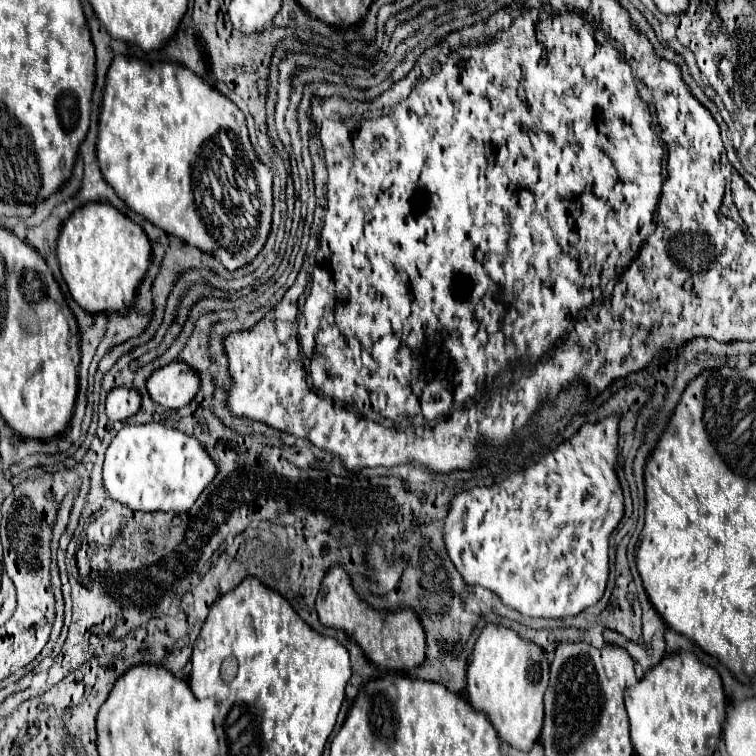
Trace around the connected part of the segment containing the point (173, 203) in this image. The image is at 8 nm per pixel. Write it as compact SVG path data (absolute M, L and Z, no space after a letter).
M119 55L114 57L108 79L106 79L106 91L104 91L104 103L100 111L100 123L98 123L98 145L96 145L96 155L98 155L98 165L102 169L104 179L112 185L112 189L118 193L118 197L138 215L146 217L152 225L160 227L168 235L180 237L184 243L198 247L204 253L214 255L216 259L222 261L222 265L228 271L236 271L250 263L264 247L270 227L272 227L272 181L274 173L270 167L266 167L254 153L250 139L248 139L248 129L246 129L246 119L244 113L232 103L226 95L222 95L216 87L208 85L202 77L186 69L184 65L173 62L150 63L134 56Z

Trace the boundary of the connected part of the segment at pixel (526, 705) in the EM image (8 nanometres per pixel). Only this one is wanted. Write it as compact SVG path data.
M486 625L480 633L472 661L466 673L466 691L470 705L488 715L500 739L520 751L530 751L540 737L544 719L544 691L548 687L548 657L546 653L520 639L508 627Z

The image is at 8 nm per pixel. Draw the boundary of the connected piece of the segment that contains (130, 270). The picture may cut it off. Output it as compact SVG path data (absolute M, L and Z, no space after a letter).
M88 203L76 209L62 225L56 251L70 295L90 315L126 313L134 305L134 293L152 257L150 239L142 227L108 203Z

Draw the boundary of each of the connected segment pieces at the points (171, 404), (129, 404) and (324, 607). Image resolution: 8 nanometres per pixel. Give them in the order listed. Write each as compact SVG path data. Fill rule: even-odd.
M172 361L148 379L148 393L152 401L166 409L180 409L188 405L196 397L198 389L198 373L184 361Z
M116 387L108 393L106 399L106 415L112 421L126 421L134 413L138 413L142 405L140 393L136 389L126 389L126 387Z
M334 565L326 571L316 599L316 611L322 625L346 631L350 637L354 637L364 655L382 669L408 671L422 665L424 661L426 637L416 613L412 609L398 609L386 613L368 607L352 589L350 577L342 565Z

